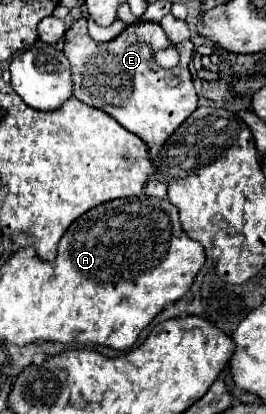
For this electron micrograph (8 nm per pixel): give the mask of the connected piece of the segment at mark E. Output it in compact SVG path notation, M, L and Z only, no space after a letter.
M85 18L77 20L65 34L63 52L71 64L73 96L93 108L105 110L121 126L143 138L151 158L155 158L169 134L197 108L197 94L187 68L193 42L185 40L177 44L181 62L171 70L157 66L153 60L153 54L167 46L169 40L155 22L131 24L111 42L95 42L87 32Z

